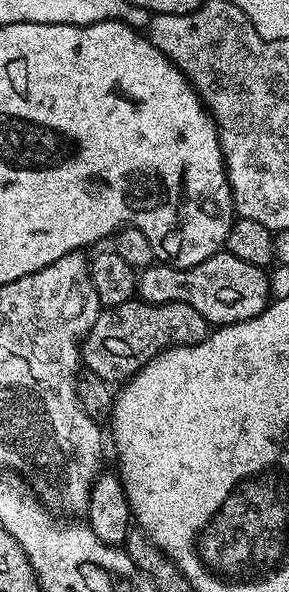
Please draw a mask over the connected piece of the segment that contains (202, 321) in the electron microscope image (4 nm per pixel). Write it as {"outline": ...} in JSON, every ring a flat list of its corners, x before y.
{"outline":[[135,298,115,308,103,307,92,330,82,342,82,363,85,371,118,386,129,381,131,376,135,376,161,352,179,348,181,344,195,344,205,340,207,335,208,325,204,314,192,310,190,304,149,304]]}

